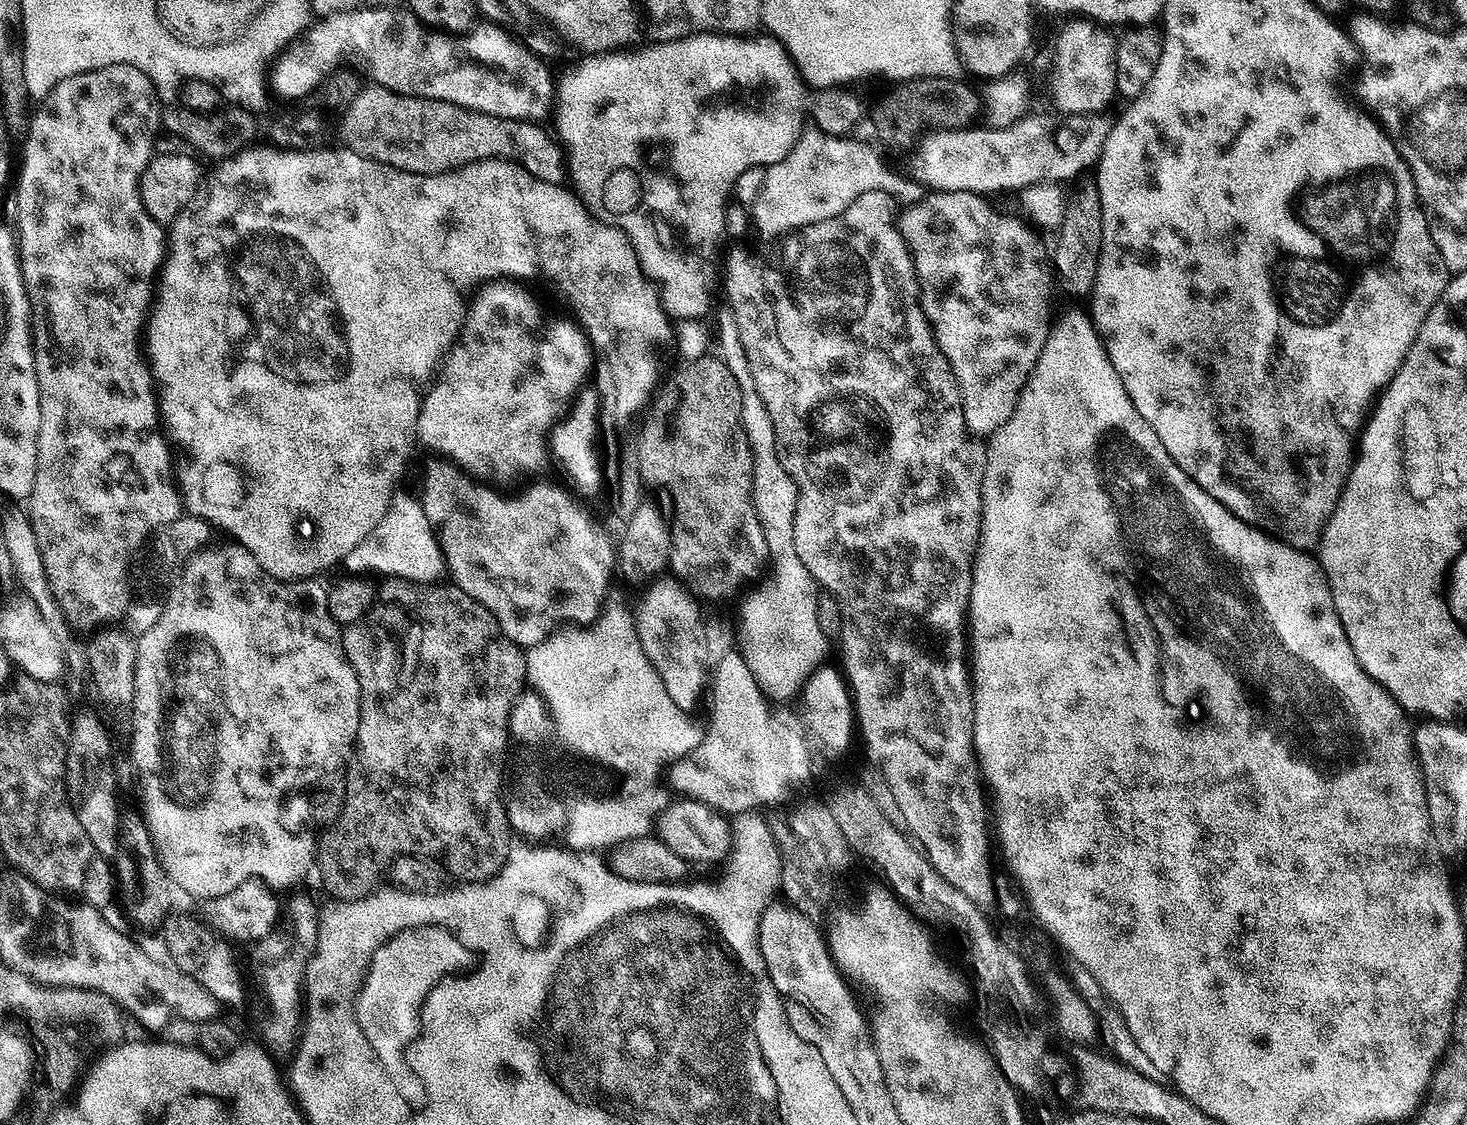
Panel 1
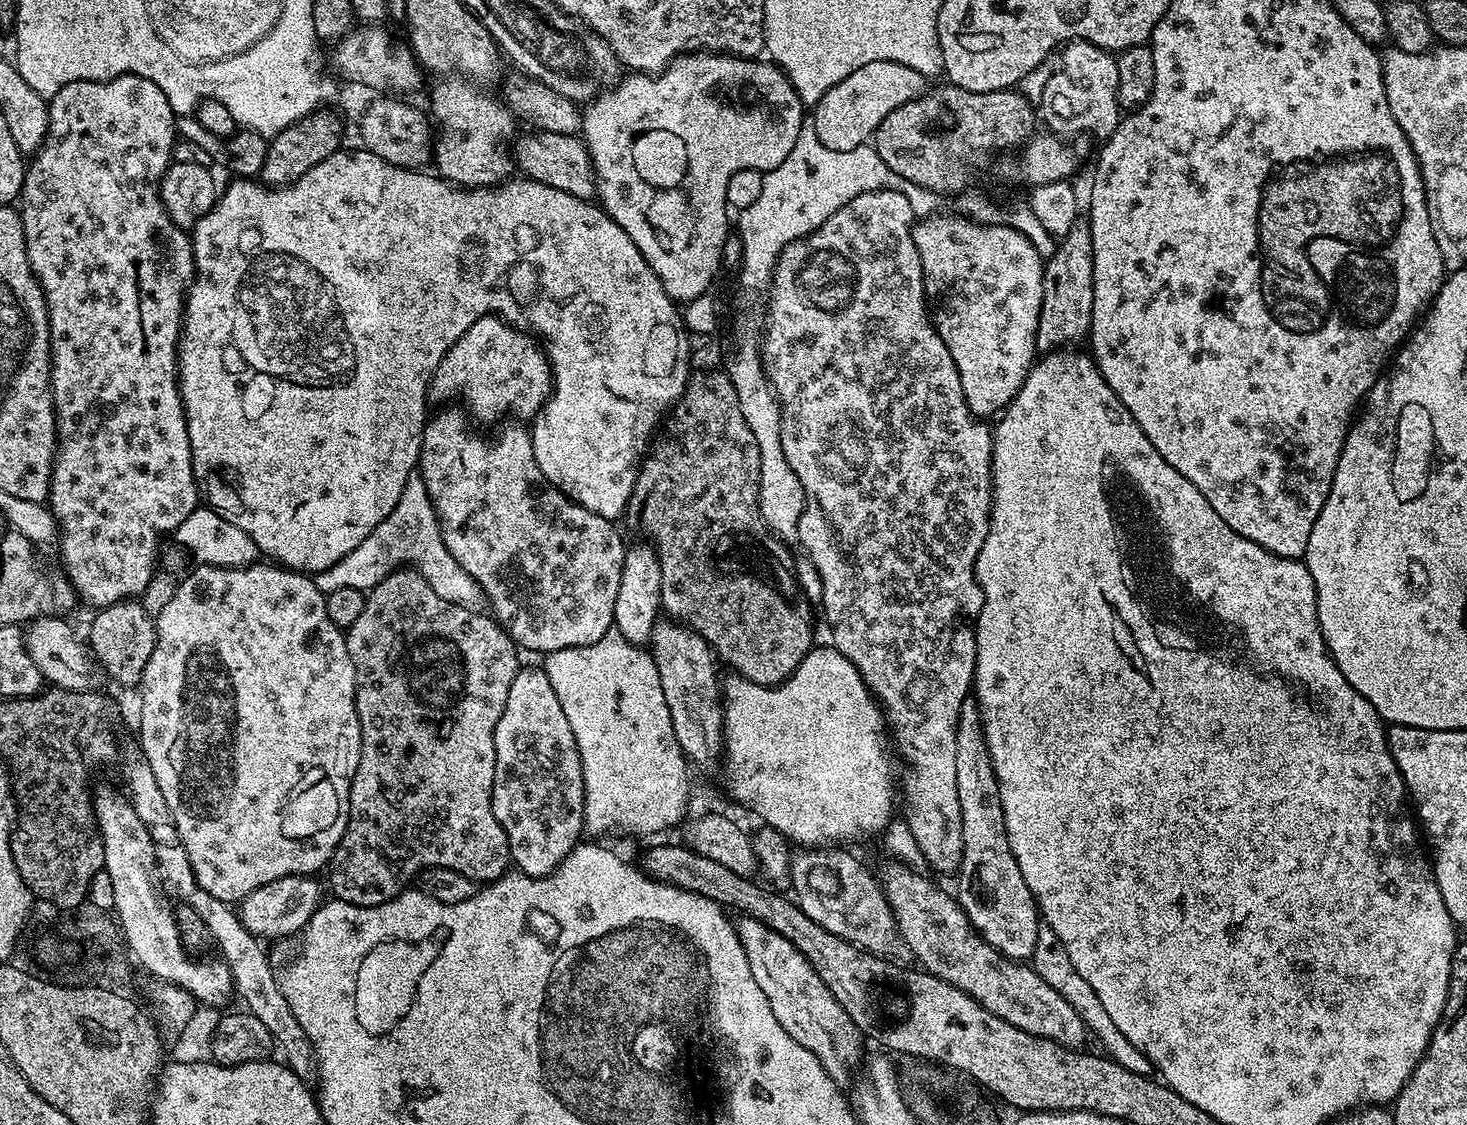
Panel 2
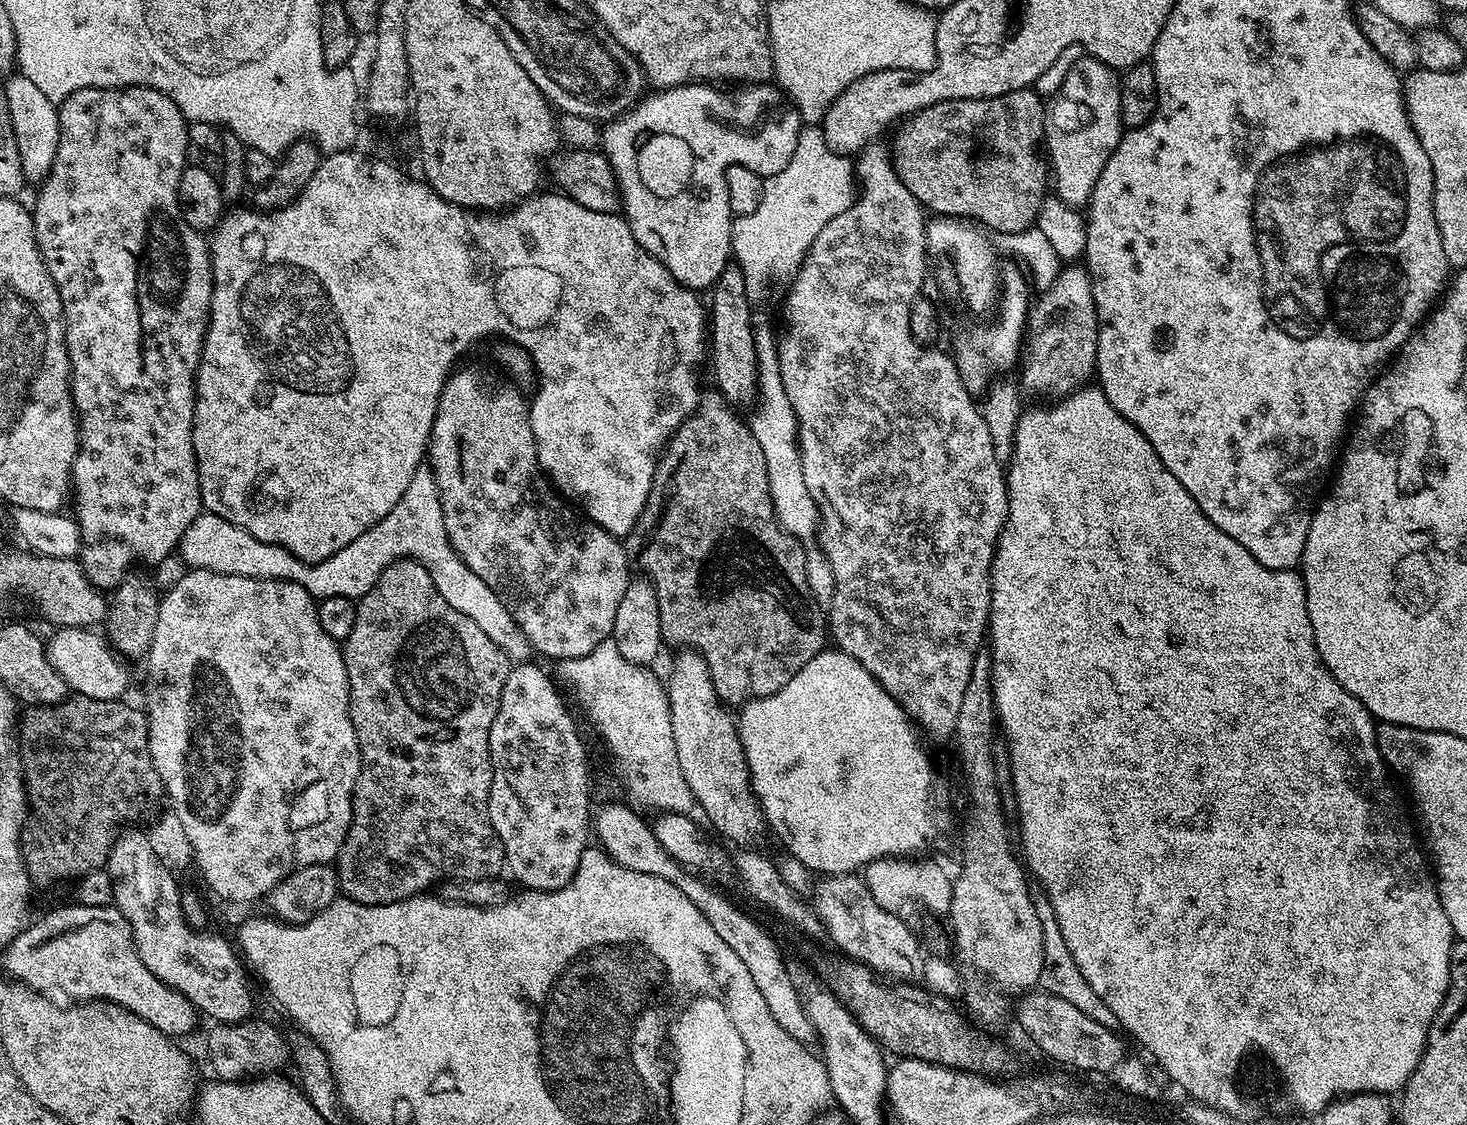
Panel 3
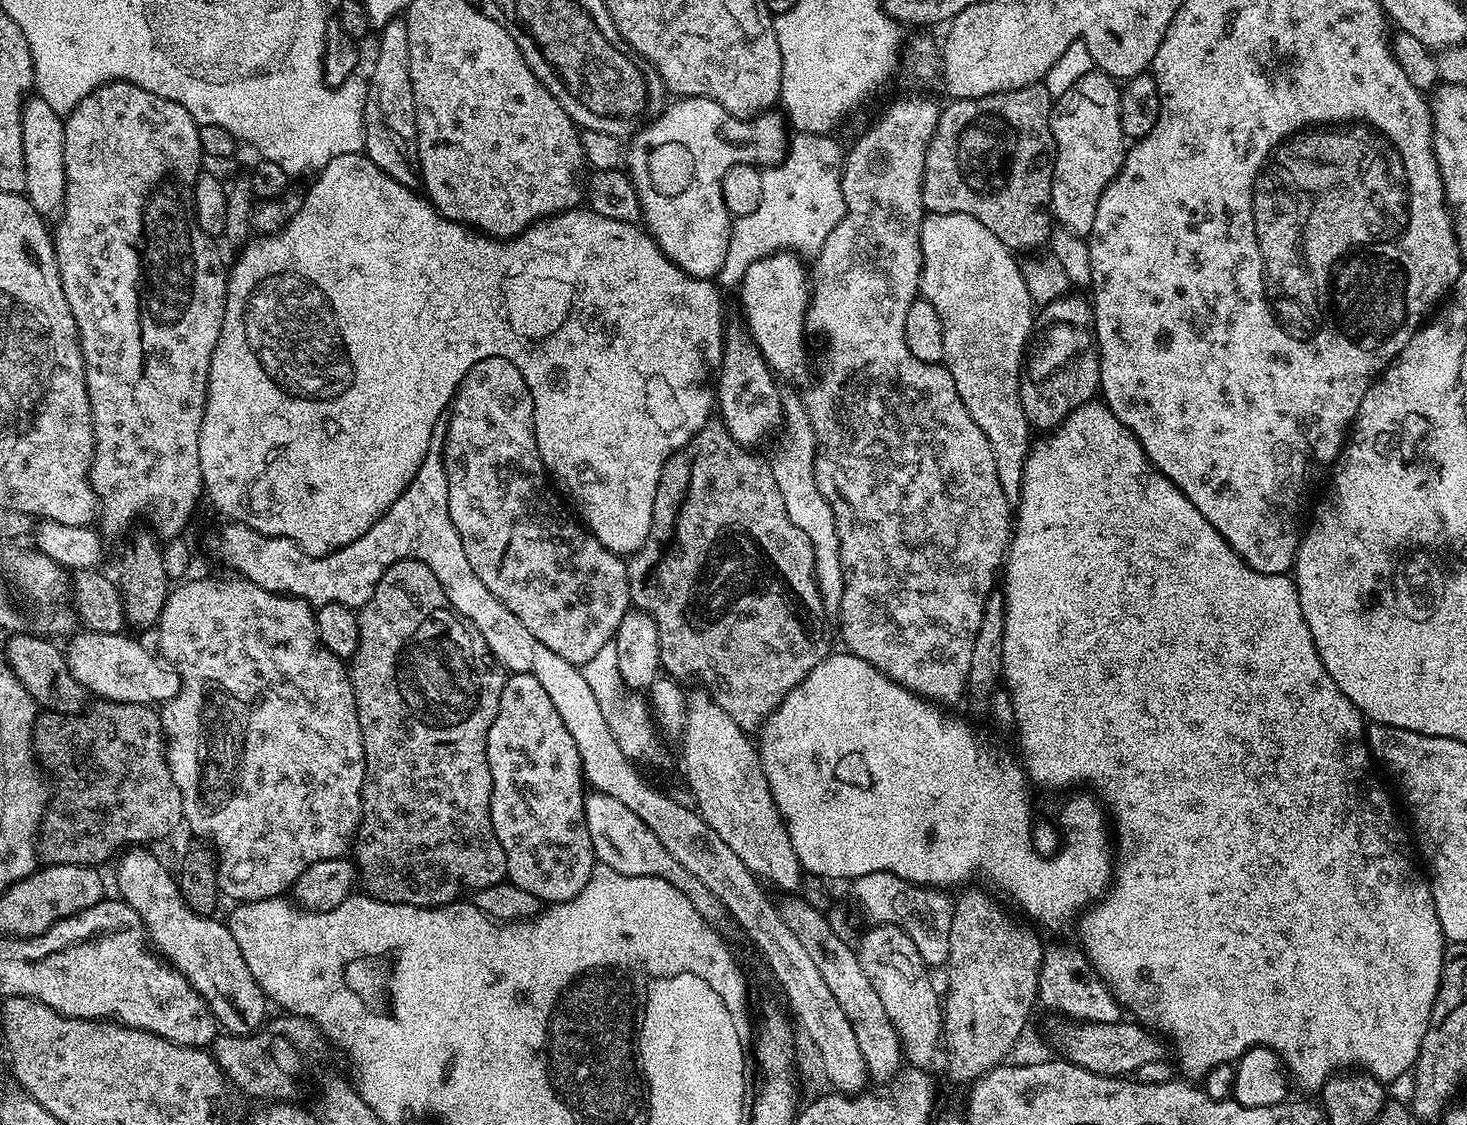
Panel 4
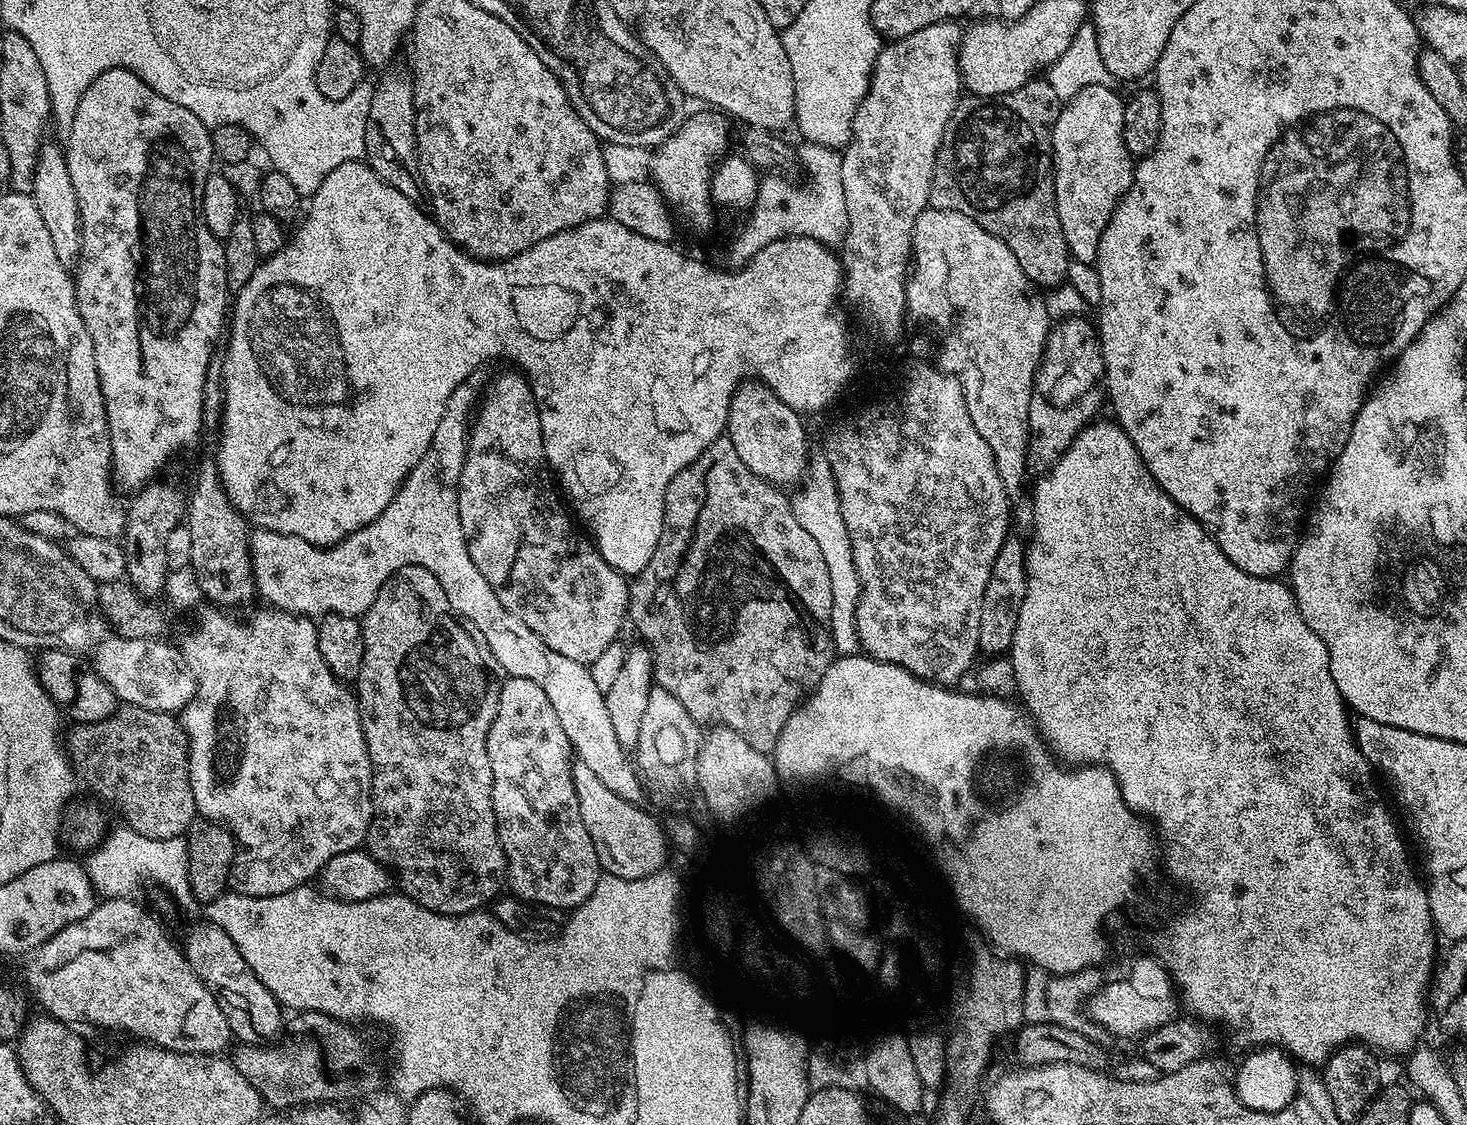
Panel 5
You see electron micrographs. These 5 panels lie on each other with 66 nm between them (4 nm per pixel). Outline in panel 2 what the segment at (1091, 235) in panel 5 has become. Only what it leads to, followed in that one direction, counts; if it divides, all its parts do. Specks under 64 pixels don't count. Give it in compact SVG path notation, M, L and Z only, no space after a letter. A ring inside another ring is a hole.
M1085 40L1063 45L1059 56L1060 64L1058 60L1053 67L1050 82L1046 82L1038 101L1038 116L1043 127L1045 124L1051 135L1061 138L1080 138L1086 134L1083 132L1099 138L1111 136L1122 119L1116 56Z

